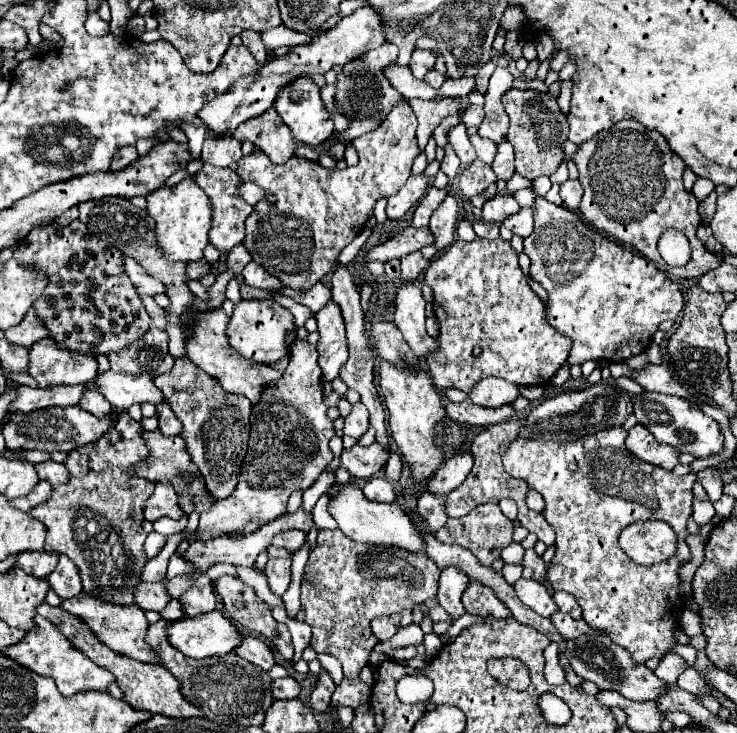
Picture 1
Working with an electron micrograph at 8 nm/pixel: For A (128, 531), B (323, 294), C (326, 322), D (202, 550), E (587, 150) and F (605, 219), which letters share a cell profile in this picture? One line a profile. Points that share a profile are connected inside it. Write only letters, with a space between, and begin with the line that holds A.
A
B
C
D
E F

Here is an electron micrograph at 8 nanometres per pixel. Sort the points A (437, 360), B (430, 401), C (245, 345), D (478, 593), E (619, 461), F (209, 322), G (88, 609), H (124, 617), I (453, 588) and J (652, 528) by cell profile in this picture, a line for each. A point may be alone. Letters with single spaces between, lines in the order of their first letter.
A
B
C
D
E
F
G H
I
J

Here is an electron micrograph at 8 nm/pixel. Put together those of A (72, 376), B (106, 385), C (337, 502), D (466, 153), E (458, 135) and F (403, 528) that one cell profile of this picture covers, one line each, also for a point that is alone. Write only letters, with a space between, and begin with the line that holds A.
A
B
C F
D E

